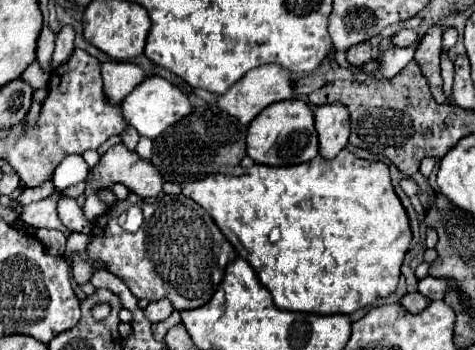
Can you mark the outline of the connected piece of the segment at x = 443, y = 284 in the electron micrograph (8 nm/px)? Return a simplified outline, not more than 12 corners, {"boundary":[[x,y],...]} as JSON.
{"boundary":[[427,275],[419,291],[431,301],[441,301],[453,281]]}

